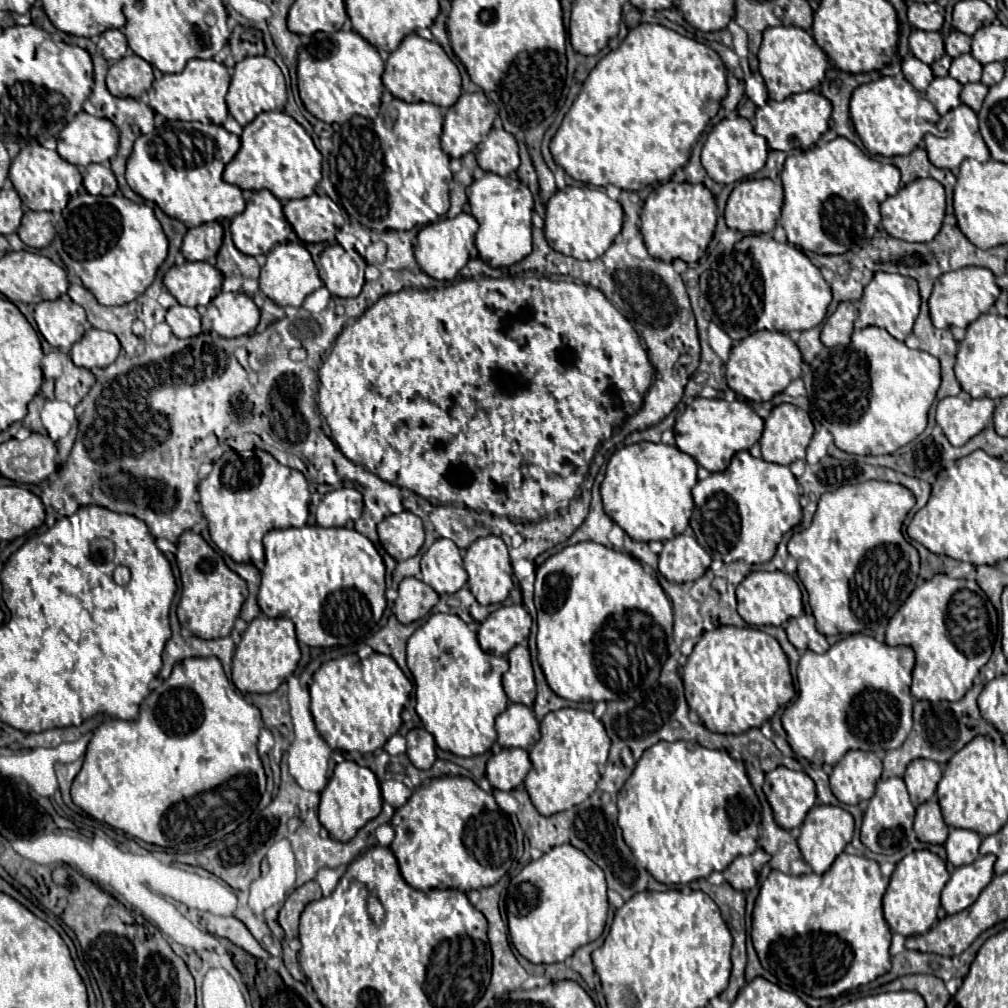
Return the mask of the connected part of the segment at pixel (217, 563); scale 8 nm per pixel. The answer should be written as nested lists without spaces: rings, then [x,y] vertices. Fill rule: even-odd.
[[[186,530],[178,538],[176,548],[176,564],[182,580],[182,596],[176,614],[182,628],[204,640],[228,636],[234,628],[234,620],[240,614],[242,602],[246,600],[246,582],[224,564],[222,556],[210,548],[200,534],[192,530]]]

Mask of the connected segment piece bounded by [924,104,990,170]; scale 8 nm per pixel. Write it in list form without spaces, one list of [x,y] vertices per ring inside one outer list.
[[[960,104],[942,116],[940,126],[950,132],[946,138],[934,134],[924,136],[928,158],[936,168],[956,170],[964,158],[976,158],[978,162],[990,160],[990,152],[980,136],[978,118],[972,108]]]

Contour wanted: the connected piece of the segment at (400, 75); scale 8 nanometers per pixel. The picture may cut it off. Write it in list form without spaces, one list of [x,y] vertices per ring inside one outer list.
[[[418,34],[406,36],[402,44],[390,54],[390,58],[386,60],[386,72],[382,76],[382,82],[394,98],[400,98],[404,102],[432,102],[444,108],[452,106],[462,94],[460,72],[456,64],[444,54],[440,44],[424,40]]]

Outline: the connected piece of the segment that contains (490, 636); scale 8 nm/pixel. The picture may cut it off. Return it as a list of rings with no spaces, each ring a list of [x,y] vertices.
[[[520,604],[500,606],[480,624],[478,642],[484,652],[506,656],[514,646],[528,638],[530,628],[532,616]]]

